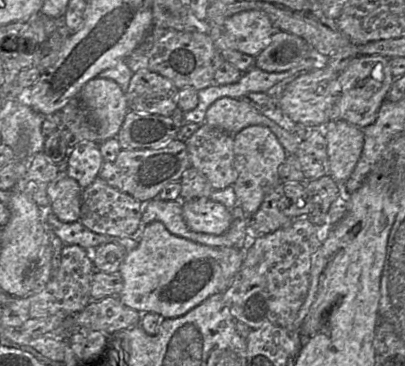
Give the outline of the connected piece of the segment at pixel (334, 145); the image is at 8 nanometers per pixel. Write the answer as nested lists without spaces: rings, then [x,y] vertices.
[[[329,120],[321,133],[327,141],[330,177],[342,185],[352,174],[364,145],[361,128],[343,120]]]

